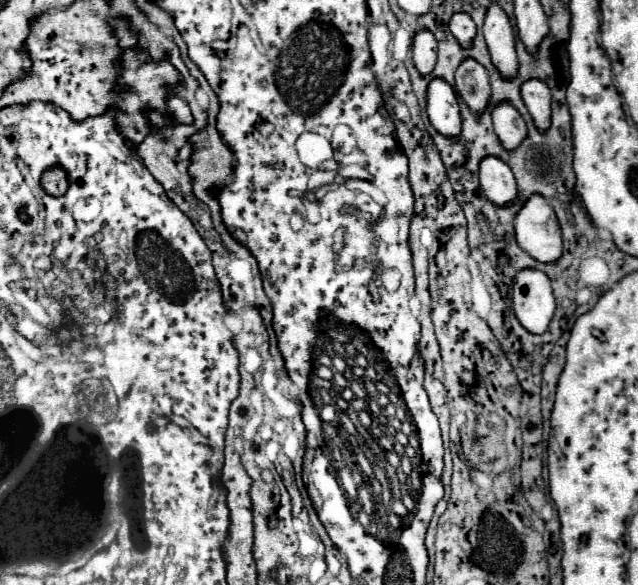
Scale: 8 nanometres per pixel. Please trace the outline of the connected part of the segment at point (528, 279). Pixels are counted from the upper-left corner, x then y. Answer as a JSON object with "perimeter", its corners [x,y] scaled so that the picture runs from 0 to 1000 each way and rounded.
{"perimeter":[[[835,460],[813,463],[804,487],[804,528],[829,569],[854,569],[870,535],[870,508],[857,470]]]}

